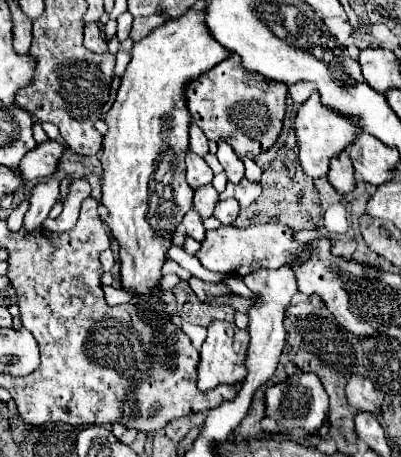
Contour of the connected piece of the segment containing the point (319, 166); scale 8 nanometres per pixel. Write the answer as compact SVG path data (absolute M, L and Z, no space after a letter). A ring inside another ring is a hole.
M314 92L298 110L296 116L296 136L298 136L298 144L300 144L300 166L304 170L306 176L310 178L320 178L328 172L330 166L330 158L338 156L342 150L346 150L358 136L360 128L358 128L358 120L356 118L348 118L328 106L322 104L320 94Z

